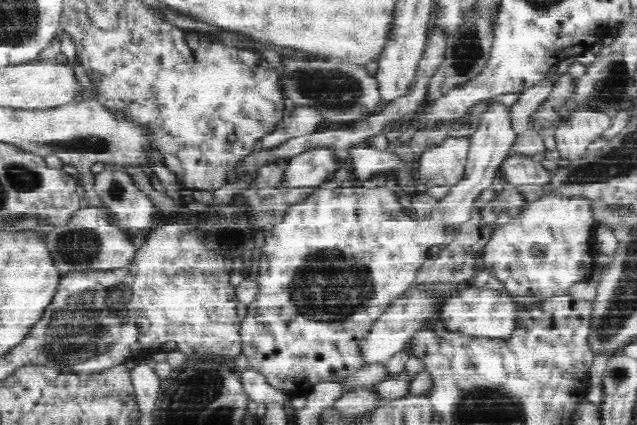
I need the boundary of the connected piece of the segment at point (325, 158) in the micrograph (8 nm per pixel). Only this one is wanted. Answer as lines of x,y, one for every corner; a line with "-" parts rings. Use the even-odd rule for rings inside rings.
315,149
290,158
278,183
281,187
302,188
320,185
333,177
338,159
334,151

